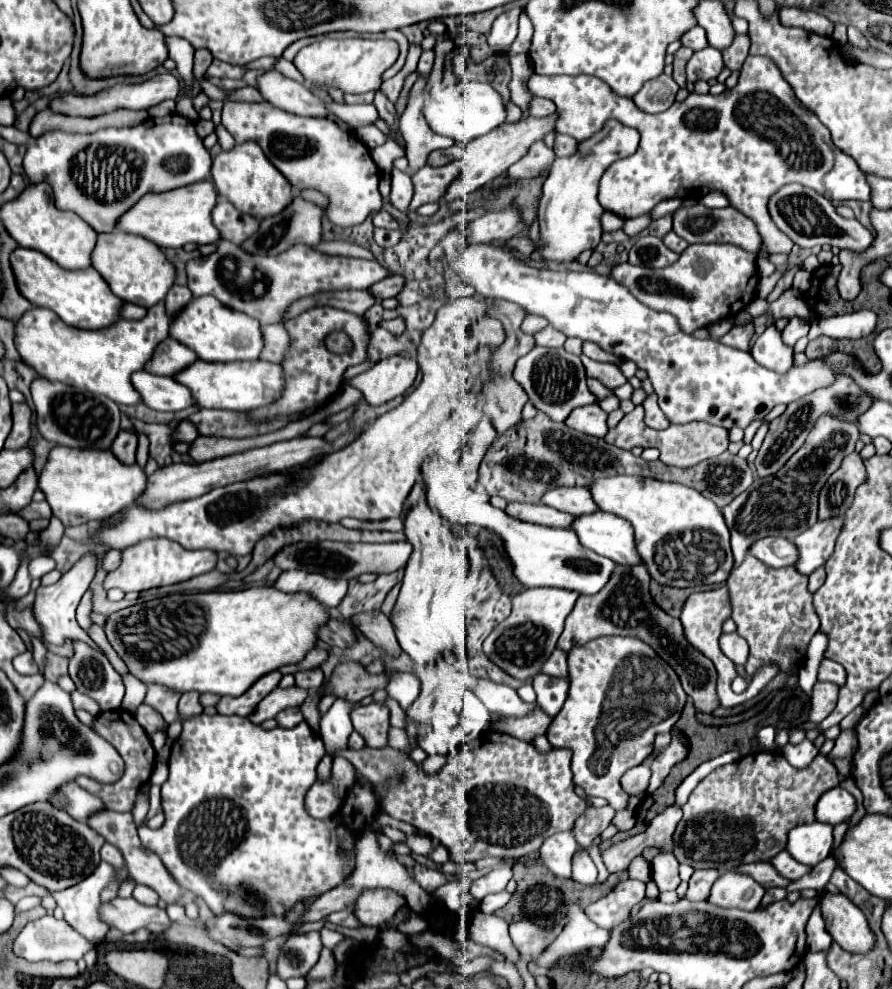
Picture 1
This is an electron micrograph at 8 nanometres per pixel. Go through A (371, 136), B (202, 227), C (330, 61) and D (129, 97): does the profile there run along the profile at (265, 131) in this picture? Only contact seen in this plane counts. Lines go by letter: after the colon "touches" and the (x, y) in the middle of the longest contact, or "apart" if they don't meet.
A: touches (359, 140)
B: apart
C: apart
D: apart

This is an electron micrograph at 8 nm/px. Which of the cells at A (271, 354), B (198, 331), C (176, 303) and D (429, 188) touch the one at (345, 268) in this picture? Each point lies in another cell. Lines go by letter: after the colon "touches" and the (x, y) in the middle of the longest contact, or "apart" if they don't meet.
A: touches (272, 323)
B: touches (229, 307)
C: touches (190, 290)
D: apart

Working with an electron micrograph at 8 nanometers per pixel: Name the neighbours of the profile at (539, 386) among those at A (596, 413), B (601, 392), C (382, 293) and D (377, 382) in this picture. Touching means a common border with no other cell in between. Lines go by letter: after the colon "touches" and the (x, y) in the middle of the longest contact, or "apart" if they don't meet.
A: touches (579, 407)
B: touches (590, 390)
C: apart
D: apart

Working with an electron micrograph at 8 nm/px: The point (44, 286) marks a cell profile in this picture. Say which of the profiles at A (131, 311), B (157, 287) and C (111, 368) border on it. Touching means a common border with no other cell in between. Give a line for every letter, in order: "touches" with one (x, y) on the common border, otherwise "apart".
A: touches (119, 310)
B: touches (107, 283)
C: touches (73, 326)

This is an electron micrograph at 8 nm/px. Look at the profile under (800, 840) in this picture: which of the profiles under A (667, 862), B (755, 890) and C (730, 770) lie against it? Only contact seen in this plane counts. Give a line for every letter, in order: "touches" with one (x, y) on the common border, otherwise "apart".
A: apart
B: apart
C: touches (794, 827)

